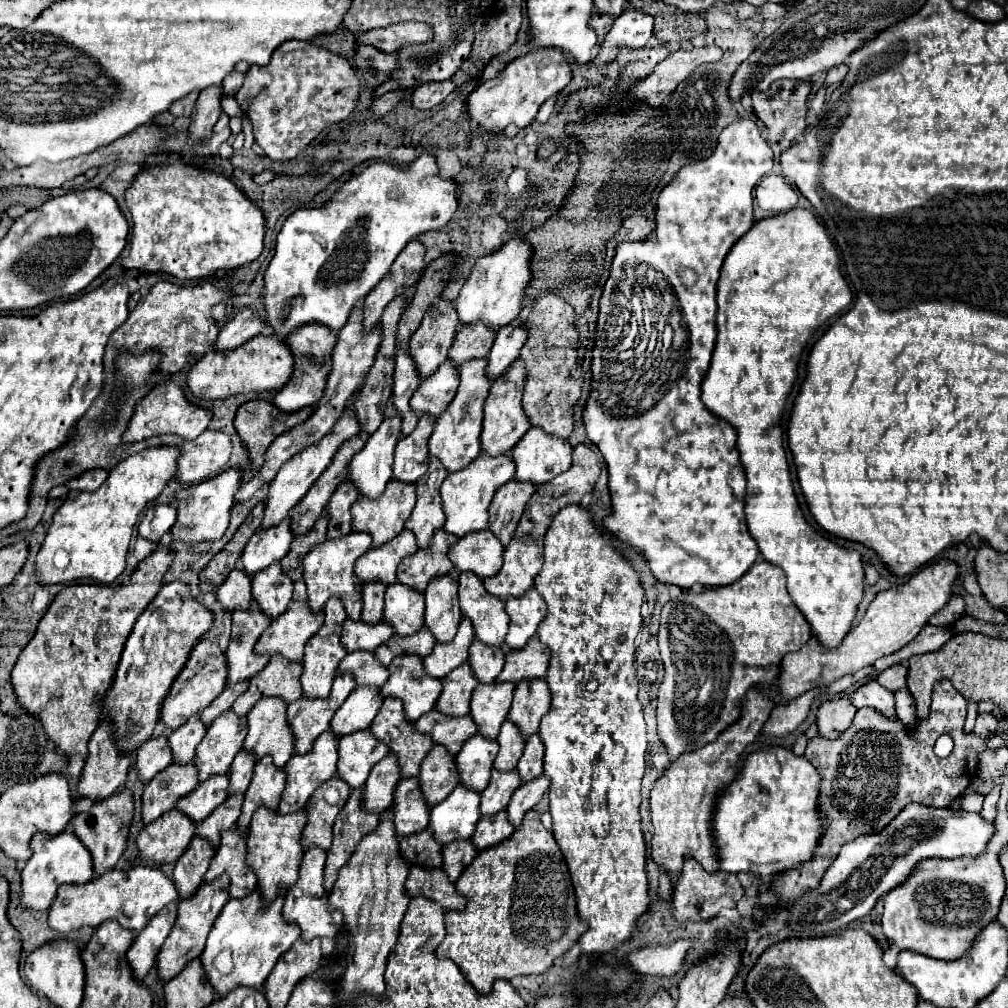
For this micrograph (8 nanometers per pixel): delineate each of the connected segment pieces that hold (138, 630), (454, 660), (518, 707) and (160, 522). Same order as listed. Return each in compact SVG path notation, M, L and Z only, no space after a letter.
M183 581L165 583L143 615L137 619L133 633L125 643L113 687L105 697L105 713L113 721L117 747L127 753L137 749L153 735L159 723L161 703L169 693L173 679L185 667L195 643L211 629L213 613L191 597Z
M461 619L457 635L449 643L435 643L431 655L423 659L425 671L437 679L443 679L449 671L459 667L469 657L469 645L473 643L473 625L469 619Z
M545 677L541 679L525 679L515 687L513 705L509 711L509 719L521 729L525 737L537 733L541 717L549 711L551 693Z
M155 505L145 513L143 521L139 523L139 535L145 537L147 541L159 543L163 535L169 533L175 519L177 519L177 511L173 505Z

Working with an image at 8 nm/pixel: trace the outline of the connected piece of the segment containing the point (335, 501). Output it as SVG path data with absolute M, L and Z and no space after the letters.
M343 481L329 501L329 529L327 539L339 539L351 533L351 505L357 501L359 491L353 483Z

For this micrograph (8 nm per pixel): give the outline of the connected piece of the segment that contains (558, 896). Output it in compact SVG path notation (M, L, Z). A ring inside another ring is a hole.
M535 809L525 813L521 827L517 827L509 839L479 851L473 863L461 873L455 887L461 895L465 895L467 907L463 911L445 913L447 935L435 953L441 959L447 957L455 961L461 973L479 993L489 993L495 979L545 973L553 961L567 953L587 931L587 925L577 915L577 899L563 853L555 837L541 825L539 813Z

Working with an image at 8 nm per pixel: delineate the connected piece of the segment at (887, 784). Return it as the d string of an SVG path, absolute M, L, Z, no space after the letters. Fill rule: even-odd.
M943 679L933 689L929 719L919 721L913 733L909 733L901 721L887 719L865 707L857 711L851 727L839 739L831 741L817 735L807 745L805 757L823 777L819 809L827 819L827 833L823 835L817 853L809 863L789 869L781 877L773 879L775 897L797 899L807 891L813 891L845 843L857 839L859 835L885 829L905 805L917 801L937 809L949 807L949 803L969 787L977 771L979 755L985 749L985 741L981 737L963 733L965 713L967 701L953 689L953 685L949 685L949 681ZM945 733L953 737L955 747L949 757L939 759L933 747Z

